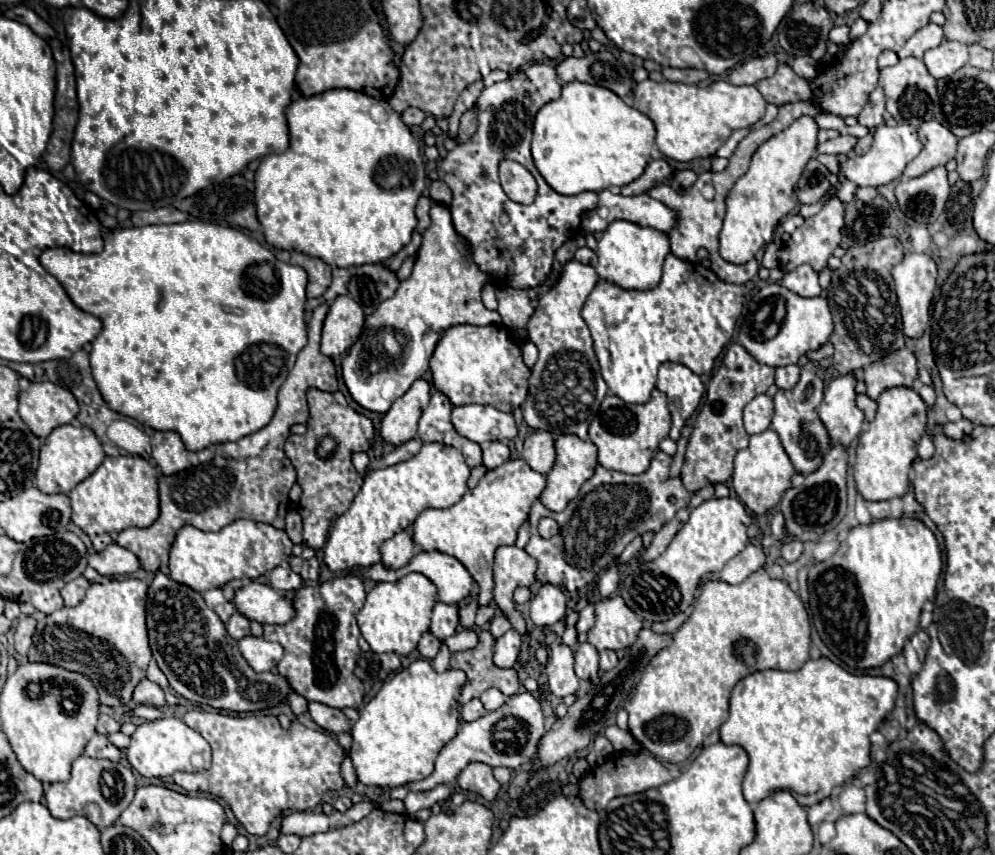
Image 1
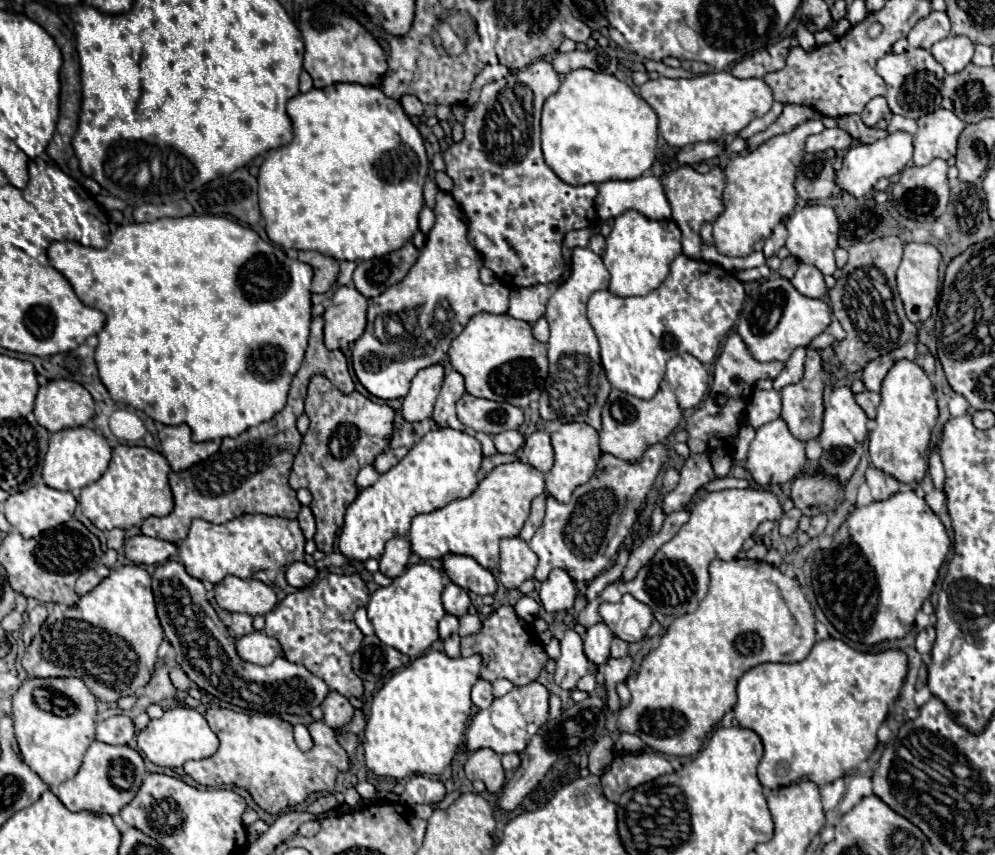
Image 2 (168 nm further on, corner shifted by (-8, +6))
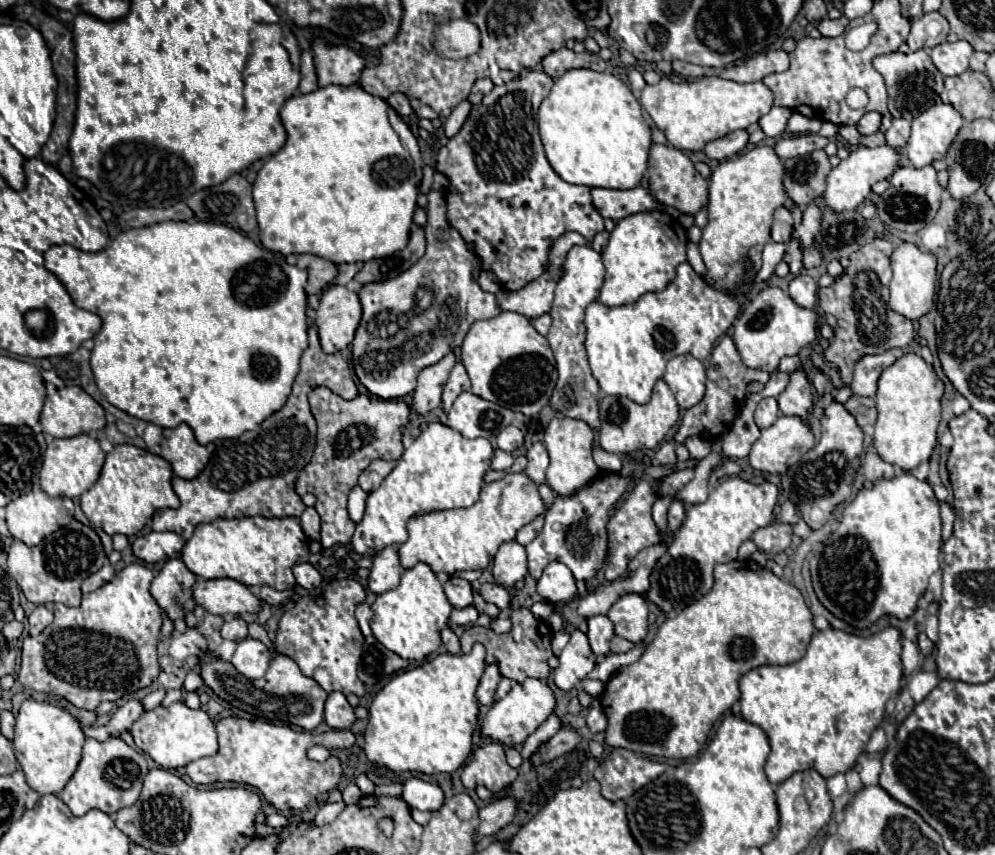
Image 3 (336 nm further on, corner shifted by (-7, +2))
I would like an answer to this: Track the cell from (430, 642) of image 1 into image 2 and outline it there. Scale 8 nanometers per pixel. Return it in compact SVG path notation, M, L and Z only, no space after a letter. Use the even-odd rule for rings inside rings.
M446 614L446 616L440 620L438 630L440 630L440 638L442 638L442 640L448 638L450 634L458 632L458 616L454 616L454 614Z

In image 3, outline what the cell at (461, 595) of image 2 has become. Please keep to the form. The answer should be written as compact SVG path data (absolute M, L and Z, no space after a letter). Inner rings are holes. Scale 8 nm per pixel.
M449 578L449 580L445 580L443 588L445 588L445 596L447 596L447 600L451 602L453 608L461 610L461 608L471 606L473 590L471 590L471 584L467 580L463 580L463 578Z

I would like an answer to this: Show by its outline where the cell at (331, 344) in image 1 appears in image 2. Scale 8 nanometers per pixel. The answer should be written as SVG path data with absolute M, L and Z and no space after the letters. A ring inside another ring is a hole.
M338 286L332 296L332 306L324 310L324 344L328 350L348 352L366 328L366 298L350 286Z

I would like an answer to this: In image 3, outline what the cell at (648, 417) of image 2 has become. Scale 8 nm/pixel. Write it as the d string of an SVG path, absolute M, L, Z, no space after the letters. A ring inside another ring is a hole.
M659 380L647 404L635 404L633 400L619 396L605 396L599 404L599 418L601 418L599 444L603 446L603 450L613 454L629 454L643 448L645 450L657 448L659 442L667 436L667 432L677 424L679 406L667 384Z

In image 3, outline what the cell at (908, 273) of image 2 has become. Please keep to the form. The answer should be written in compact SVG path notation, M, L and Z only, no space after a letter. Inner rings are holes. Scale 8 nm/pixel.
M905 242L899 248L895 248L895 252L891 254L891 268L893 268L893 280L889 284L891 290L889 306L897 314L907 316L909 320L915 322L935 306L937 258L931 252L919 250L915 244Z

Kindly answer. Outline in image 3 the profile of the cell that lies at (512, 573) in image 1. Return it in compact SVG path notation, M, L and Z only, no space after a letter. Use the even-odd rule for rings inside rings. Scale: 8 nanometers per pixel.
M511 540L499 546L499 552L493 558L493 578L501 586L513 586L515 582L527 576L527 554L525 548Z

